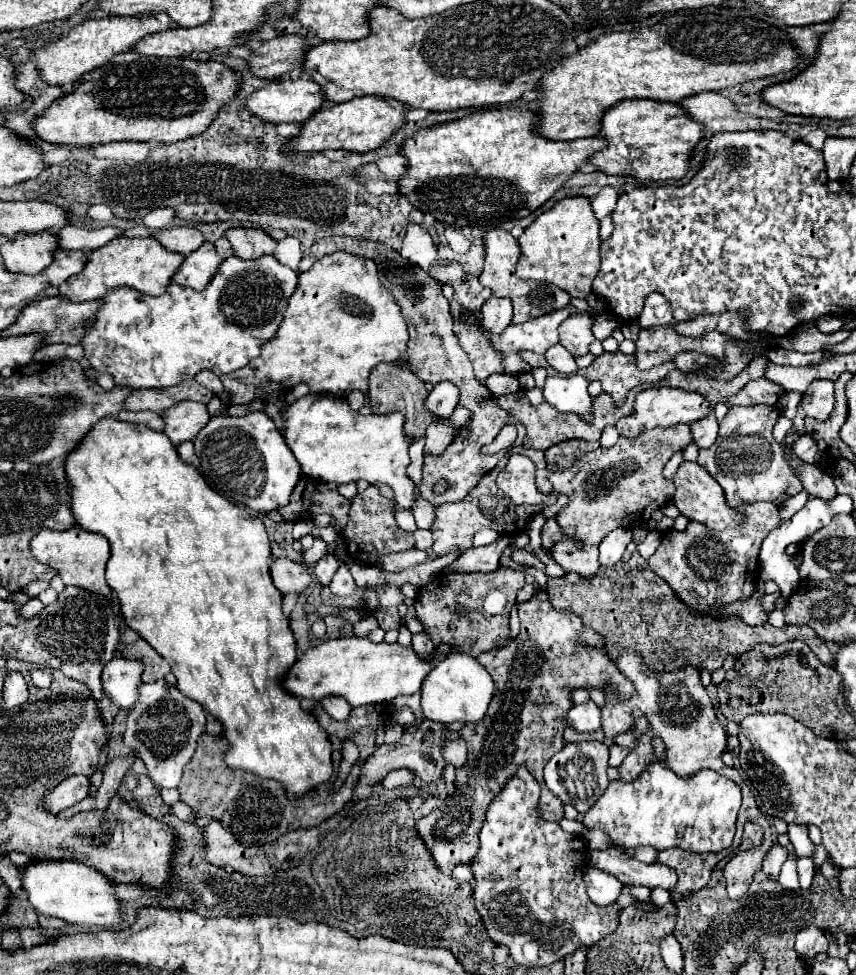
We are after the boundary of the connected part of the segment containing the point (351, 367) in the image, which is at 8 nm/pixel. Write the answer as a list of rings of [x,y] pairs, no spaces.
[[[333,252],[317,260],[307,272],[299,274],[297,288],[287,302],[279,330],[275,338],[261,346],[261,354],[247,366],[233,374],[223,374],[221,378],[227,380],[225,388],[229,392],[229,402],[243,406],[275,392],[291,392],[299,384],[307,384],[311,394],[345,396],[351,390],[361,390],[365,394],[371,368],[379,362],[399,360],[407,348],[407,340],[407,322],[393,296],[379,284],[375,260],[347,252]]]

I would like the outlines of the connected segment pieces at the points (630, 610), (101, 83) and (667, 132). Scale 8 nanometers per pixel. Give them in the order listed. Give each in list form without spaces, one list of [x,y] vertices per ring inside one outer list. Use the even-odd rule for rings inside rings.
[[[637,550],[633,552],[633,560],[601,566],[593,578],[583,578],[575,572],[561,578],[549,578],[547,596],[555,608],[575,612],[585,626],[599,632],[605,638],[607,656],[611,660],[619,656],[621,648],[633,648],[651,670],[659,672],[681,668],[685,660],[701,670],[707,668],[713,672],[723,666],[727,654],[741,656],[755,644],[781,644],[789,640],[785,630],[773,628],[771,624],[747,626],[743,620],[735,618],[715,620],[689,612]]]
[[[123,52],[113,56],[107,64],[87,72],[71,92],[57,98],[45,114],[35,116],[31,128],[37,138],[51,144],[91,146],[121,140],[151,140],[159,144],[173,144],[201,134],[217,116],[219,108],[227,104],[239,88],[241,78],[221,62],[201,62],[191,58],[151,58],[137,52]]]
[[[623,100],[603,112],[597,138],[607,140],[607,148],[595,152],[589,162],[601,172],[615,176],[681,180],[687,172],[687,160],[701,136],[701,124],[691,120],[677,104],[655,104],[655,100]]]

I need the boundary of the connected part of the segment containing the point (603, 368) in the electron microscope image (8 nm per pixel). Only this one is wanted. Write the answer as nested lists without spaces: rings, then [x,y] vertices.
[[[619,350],[617,352],[603,352],[593,360],[593,380],[599,380],[603,384],[603,390],[609,392],[615,400],[615,404],[621,404],[625,400],[625,394],[639,386],[649,384],[655,380],[665,378],[671,370],[675,370],[673,362],[665,362],[661,366],[655,366],[647,372],[635,368],[633,356],[625,356]]]

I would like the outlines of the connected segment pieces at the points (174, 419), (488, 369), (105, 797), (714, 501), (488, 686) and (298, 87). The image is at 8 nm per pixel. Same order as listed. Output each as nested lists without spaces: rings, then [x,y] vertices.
[[[179,402],[171,408],[167,408],[161,414],[165,428],[163,432],[169,436],[173,446],[179,446],[185,440],[193,440],[199,434],[199,428],[207,424],[211,418],[205,404],[195,404],[195,402]]]
[[[455,318],[455,332],[457,332],[459,344],[463,346],[469,360],[473,362],[475,376],[479,380],[485,382],[491,374],[503,372],[499,352],[495,352],[491,344],[487,344],[487,340],[477,332],[475,326],[465,326],[461,318]]]
[[[131,754],[126,758],[115,758],[104,767],[103,779],[101,786],[97,788],[97,792],[93,796],[87,796],[85,800],[73,804],[71,808],[67,808],[61,816],[73,816],[77,812],[83,810],[95,810],[95,808],[107,808],[109,798],[116,796],[120,781],[125,773],[131,769],[135,762],[135,754]]]
[[[683,462],[673,476],[673,484],[677,488],[673,502],[687,520],[697,520],[701,524],[707,524],[711,530],[727,530],[743,522],[743,516],[727,506],[721,486],[697,462]]]
[[[459,654],[445,656],[423,680],[423,686],[421,686],[423,716],[427,720],[441,722],[441,724],[479,722],[485,716],[493,690],[495,686],[491,676],[475,658],[459,656]]]
[[[297,78],[297,80],[277,80],[269,82],[261,90],[255,90],[253,94],[247,96],[243,110],[251,112],[253,116],[261,118],[263,122],[271,124],[283,124],[283,122],[303,122],[307,120],[321,104],[323,104],[323,92],[321,88],[307,78]]]

